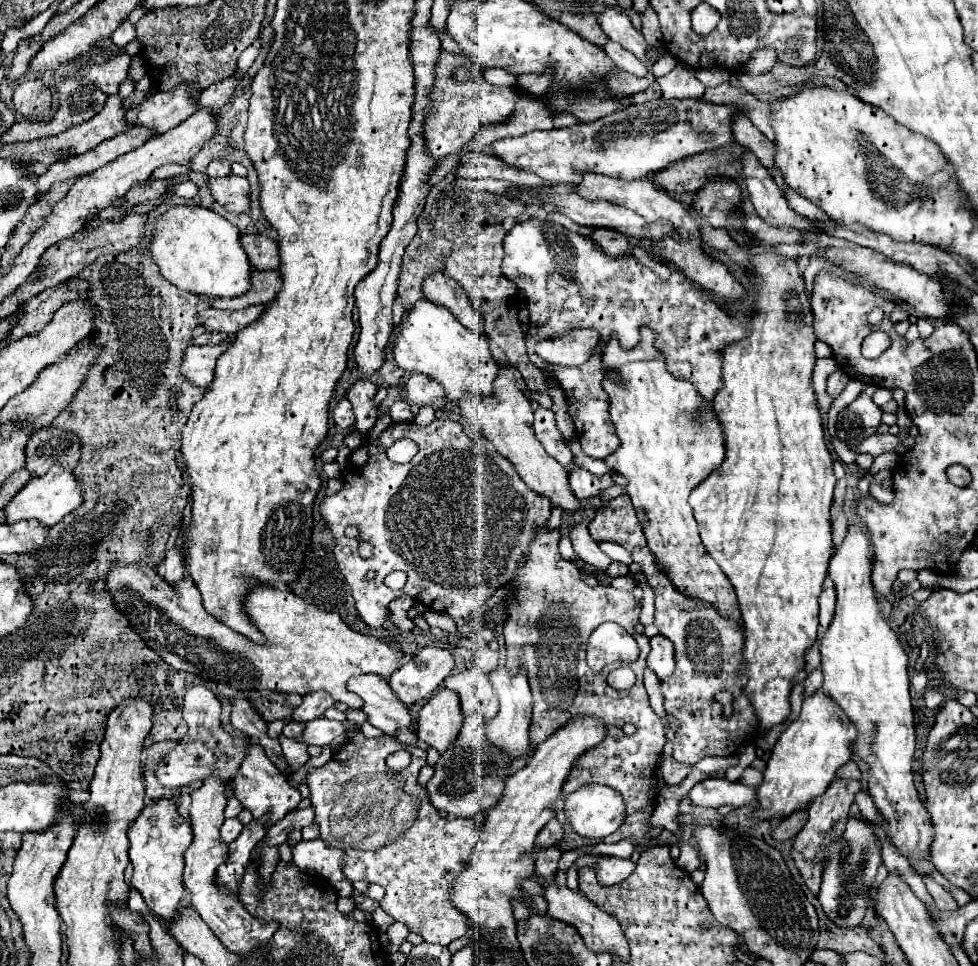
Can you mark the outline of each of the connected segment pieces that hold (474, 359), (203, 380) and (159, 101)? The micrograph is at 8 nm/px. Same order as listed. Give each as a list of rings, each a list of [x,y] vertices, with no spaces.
[[[428,300],[416,302],[416,308],[412,308],[408,322],[402,324],[400,338],[396,338],[392,352],[400,368],[426,374],[440,382],[446,390],[448,400],[460,400],[468,392],[480,398],[490,396],[492,384],[498,378],[498,362],[490,352],[488,338],[466,330],[456,320],[456,316],[452,316],[452,312]]]
[[[230,342],[214,344],[214,346],[188,346],[184,352],[184,364],[182,374],[186,380],[192,380],[192,384],[208,388],[214,378],[216,360],[230,348]]]
[[[186,82],[168,92],[156,92],[150,98],[144,98],[136,108],[128,110],[128,122],[152,128],[156,134],[166,132],[198,110],[200,92],[202,90],[188,90]]]

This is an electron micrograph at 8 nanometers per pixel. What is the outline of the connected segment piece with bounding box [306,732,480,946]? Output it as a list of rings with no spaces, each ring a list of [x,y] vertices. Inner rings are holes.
[[[362,732],[348,734],[346,744],[338,750],[338,758],[324,764],[322,768],[310,770],[306,784],[312,792],[310,800],[316,810],[316,824],[320,826],[320,838],[336,848],[344,848],[344,876],[354,880],[364,880],[370,884],[380,884],[386,896],[380,900],[380,908],[394,920],[408,926],[410,932],[420,934],[426,942],[448,946],[452,940],[466,936],[468,920],[456,912],[448,900],[448,888],[452,880],[468,866],[468,856],[478,840],[478,824],[468,818],[446,820],[440,818],[438,810],[430,804],[424,786],[418,784],[418,774],[426,764],[426,752],[418,746],[408,746],[392,736],[366,738]],[[396,750],[408,750],[412,762],[402,772],[392,772],[386,766],[386,756]]]

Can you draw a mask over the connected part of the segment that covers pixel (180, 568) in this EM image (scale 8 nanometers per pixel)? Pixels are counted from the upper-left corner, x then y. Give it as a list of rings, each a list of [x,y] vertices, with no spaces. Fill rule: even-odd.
[[[174,528],[172,536],[168,538],[166,544],[166,558],[162,564],[162,578],[168,584],[176,584],[178,580],[182,580],[186,576],[186,568],[184,568],[184,554],[180,550],[180,546],[176,546],[176,540],[180,536],[182,528]]]

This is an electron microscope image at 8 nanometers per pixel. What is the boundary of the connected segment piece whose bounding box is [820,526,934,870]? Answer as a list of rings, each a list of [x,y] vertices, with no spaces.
[[[850,526],[846,540],[836,550],[830,560],[828,574],[836,586],[836,616],[830,628],[820,638],[820,652],[822,652],[822,672],[824,672],[824,694],[836,700],[836,704],[844,710],[850,722],[856,726],[858,736],[852,742],[852,754],[858,760],[864,760],[868,766],[868,794],[876,804],[876,812],[888,822],[888,838],[892,846],[908,858],[910,866],[916,870],[920,860],[930,860],[932,852],[932,838],[934,828],[928,810],[918,798],[912,780],[912,756],[914,756],[914,740],[916,740],[916,726],[914,726],[914,712],[910,704],[910,680],[908,680],[908,656],[900,646],[900,640],[890,630],[888,622],[882,618],[878,608],[878,600],[872,590],[870,582],[872,572],[872,544],[868,534],[862,532],[858,526]]]

